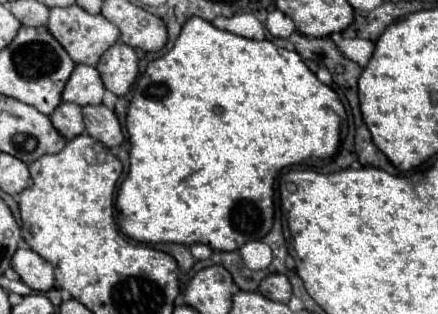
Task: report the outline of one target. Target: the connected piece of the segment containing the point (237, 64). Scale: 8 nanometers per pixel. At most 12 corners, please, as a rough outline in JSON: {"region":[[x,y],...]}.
{"region":[[188,18],[126,116],[121,233],[238,250],[340,146],[304,60]]}

